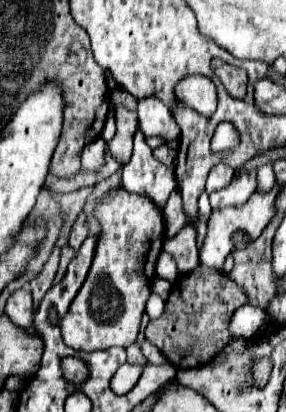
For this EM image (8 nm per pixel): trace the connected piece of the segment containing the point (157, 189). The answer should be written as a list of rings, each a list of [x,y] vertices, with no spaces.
[[[139,129],[133,143],[133,159],[121,167],[123,187],[131,193],[149,195],[163,209],[165,201],[177,187],[175,171],[153,157],[151,147],[145,143],[145,135]]]

